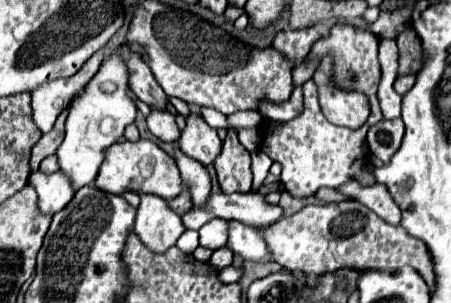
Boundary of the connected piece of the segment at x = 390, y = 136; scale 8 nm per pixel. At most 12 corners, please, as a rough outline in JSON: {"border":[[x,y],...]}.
{"border":[[380,120],[368,130],[370,152],[390,162],[400,148],[404,122]]}

